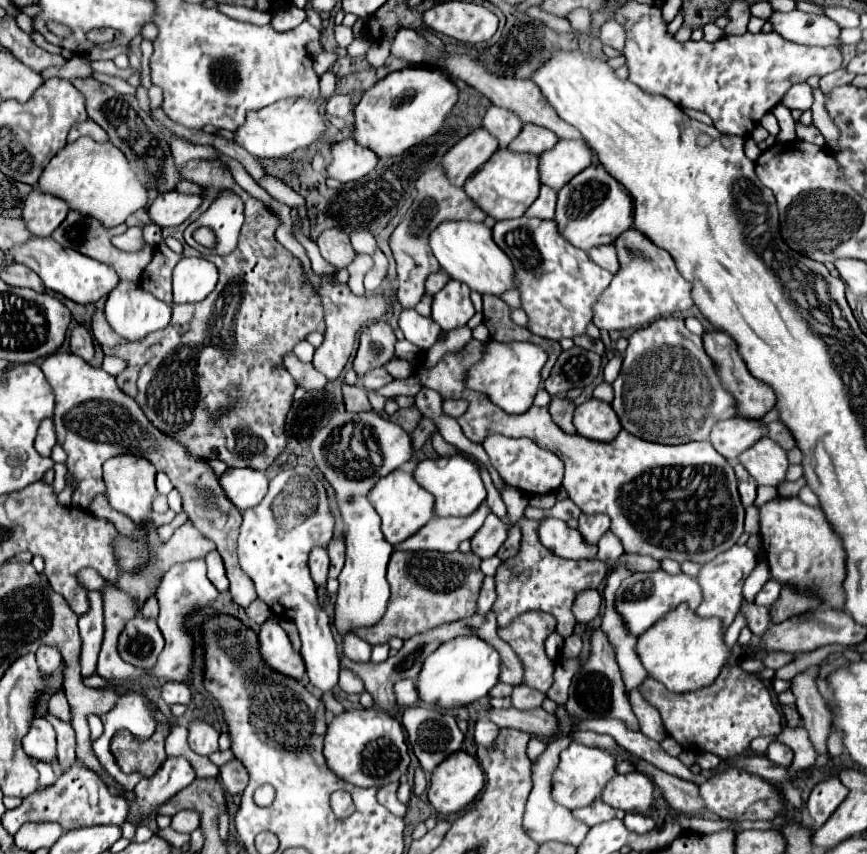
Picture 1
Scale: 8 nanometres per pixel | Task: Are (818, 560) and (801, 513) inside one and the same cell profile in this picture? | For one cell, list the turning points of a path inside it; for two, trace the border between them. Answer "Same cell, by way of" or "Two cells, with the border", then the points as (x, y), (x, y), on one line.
Same cell, by way of (824, 557), (815, 517)

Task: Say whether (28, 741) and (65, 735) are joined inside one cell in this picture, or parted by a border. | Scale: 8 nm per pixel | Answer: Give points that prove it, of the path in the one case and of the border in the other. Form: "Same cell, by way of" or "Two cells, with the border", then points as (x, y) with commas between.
Two cells, with the border (46, 719), (55, 727), (57, 733), (56, 749), (62, 772)

